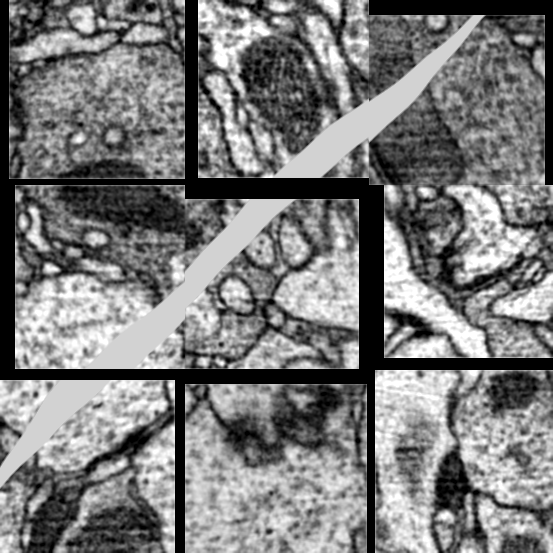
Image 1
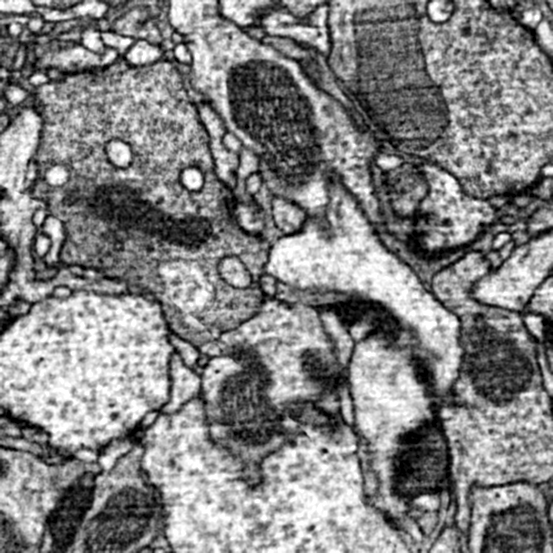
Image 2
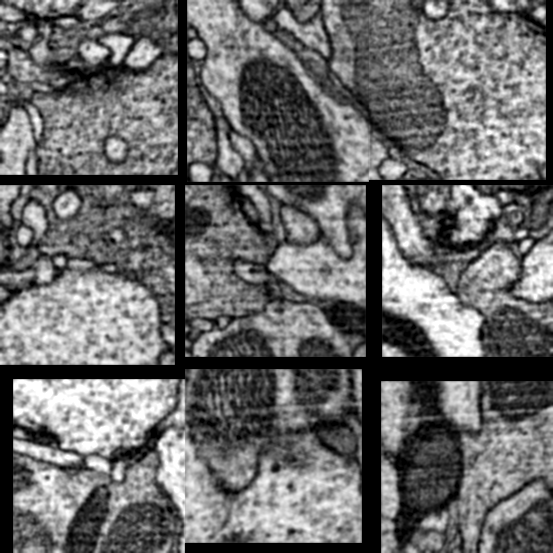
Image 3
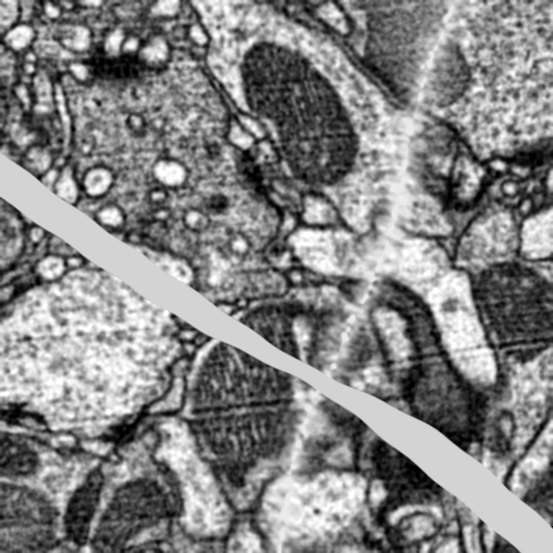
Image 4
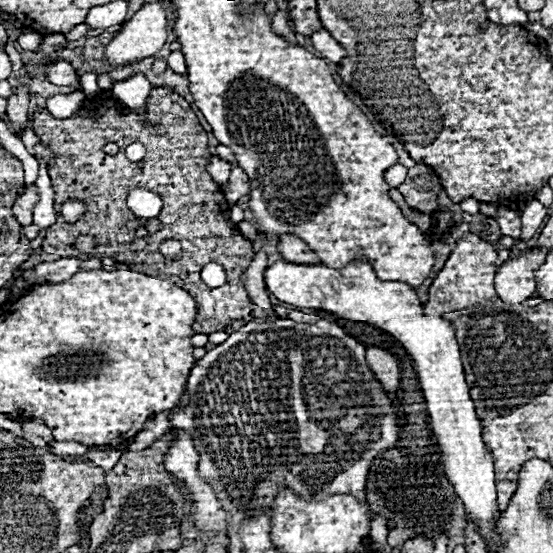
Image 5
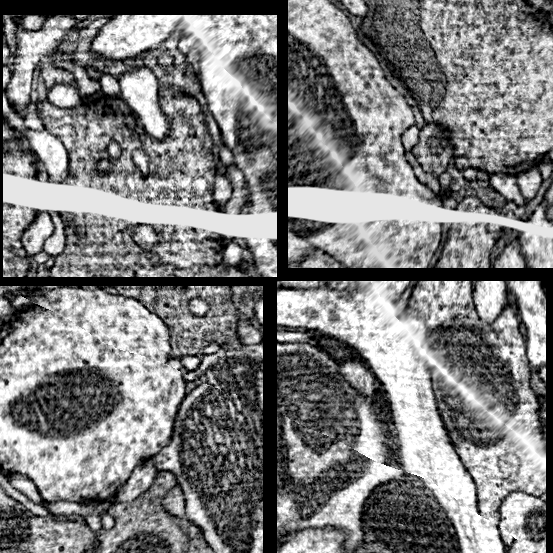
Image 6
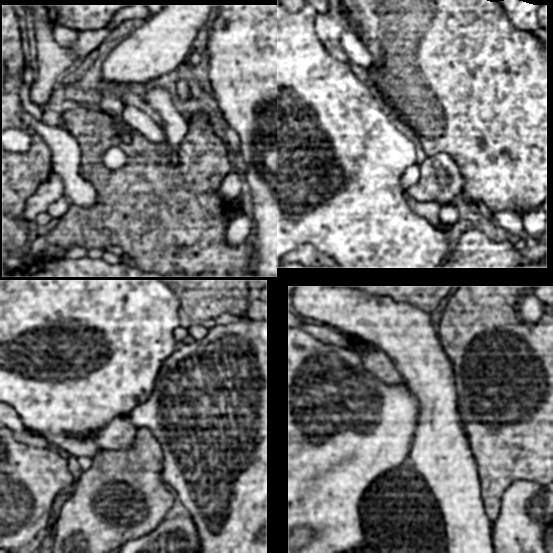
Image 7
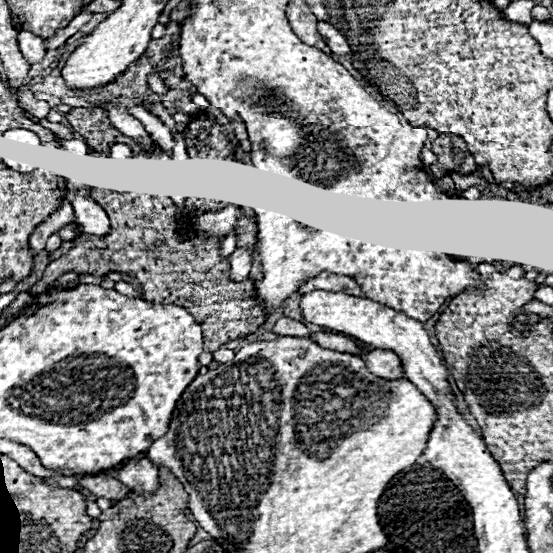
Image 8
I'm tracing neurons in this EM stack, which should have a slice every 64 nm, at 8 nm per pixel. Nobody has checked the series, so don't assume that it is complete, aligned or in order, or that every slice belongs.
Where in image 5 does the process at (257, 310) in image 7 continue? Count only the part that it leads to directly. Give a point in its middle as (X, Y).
(253, 282)

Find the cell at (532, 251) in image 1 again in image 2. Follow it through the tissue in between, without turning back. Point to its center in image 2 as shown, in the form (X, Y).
(450, 217)

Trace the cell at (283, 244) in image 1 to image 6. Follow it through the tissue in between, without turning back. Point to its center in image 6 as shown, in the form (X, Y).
(317, 263)

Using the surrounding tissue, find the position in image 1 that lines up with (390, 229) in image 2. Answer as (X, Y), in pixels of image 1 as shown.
(428, 260)

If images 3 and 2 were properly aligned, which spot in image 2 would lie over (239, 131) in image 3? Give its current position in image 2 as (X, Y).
(228, 135)

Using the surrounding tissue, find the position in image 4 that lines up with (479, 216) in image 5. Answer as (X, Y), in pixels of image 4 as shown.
(502, 174)

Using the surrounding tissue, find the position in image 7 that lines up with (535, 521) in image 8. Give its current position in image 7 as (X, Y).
(504, 542)

